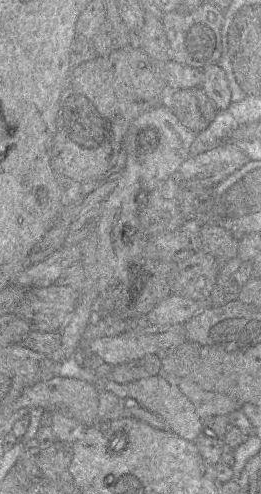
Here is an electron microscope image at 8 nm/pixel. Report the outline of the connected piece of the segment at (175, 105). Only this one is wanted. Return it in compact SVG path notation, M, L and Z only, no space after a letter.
M201 87L175 91L167 107L185 127L196 134L206 129L219 111Z

